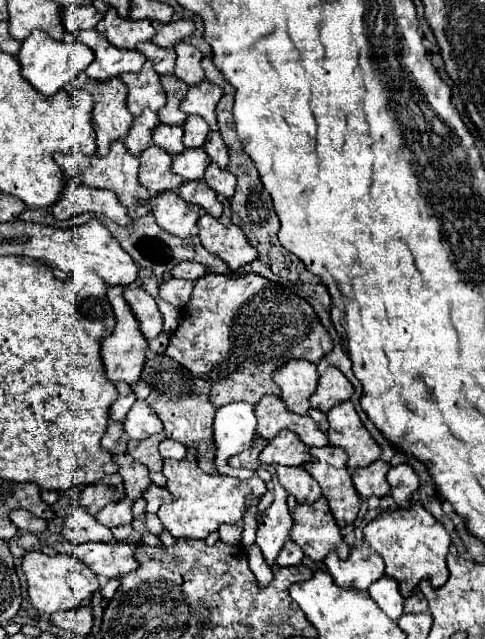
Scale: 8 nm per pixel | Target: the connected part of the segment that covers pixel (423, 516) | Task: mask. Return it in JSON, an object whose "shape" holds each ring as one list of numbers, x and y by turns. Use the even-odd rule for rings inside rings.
{"shape":[[411,500,409,508,397,508,391,512,381,512,377,518,373,518,365,528,363,536,369,542,373,550,381,554,385,560,385,574,395,578,401,590,403,598,409,598,409,594,417,588,417,584,425,578,433,588,443,586,447,582,447,564,445,556,449,552,451,538,445,532,443,524,435,520,421,502]]}

